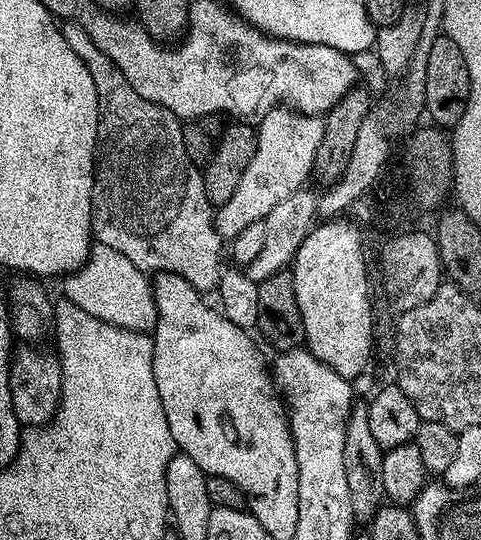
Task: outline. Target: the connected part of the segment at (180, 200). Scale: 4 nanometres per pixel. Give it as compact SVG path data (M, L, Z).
M65 20L60 23L60 27L63 40L67 40L75 56L87 64L87 72L91 72L91 80L95 80L95 92L99 100L97 149L93 167L94 239L127 256L139 270L178 274L196 290L216 291L223 269L223 239L217 230L214 207L207 200L202 171L191 160L191 156L187 156L181 131L182 119L151 100L143 100L143 96L139 96L139 92L127 84L127 76L119 72L115 60L111 60L107 52L97 47L95 40L87 36L78 22Z

